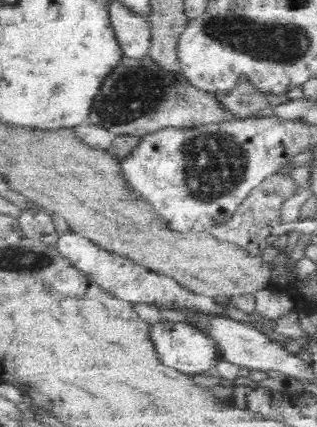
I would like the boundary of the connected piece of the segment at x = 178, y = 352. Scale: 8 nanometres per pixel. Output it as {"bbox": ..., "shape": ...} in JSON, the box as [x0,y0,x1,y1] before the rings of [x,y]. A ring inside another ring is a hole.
{"bbox":[150,320,225,376],"shape":[[[172,320],[157,322],[151,325],[150,334],[161,362],[170,368],[178,369],[187,376],[214,374],[217,361],[225,359],[224,354],[217,348],[217,340],[189,323]]]}

